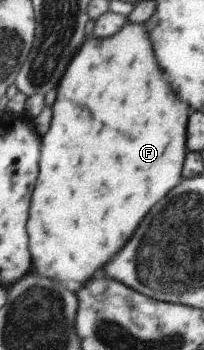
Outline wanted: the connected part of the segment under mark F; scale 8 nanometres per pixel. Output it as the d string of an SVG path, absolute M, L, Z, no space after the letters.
M128 22L108 40L90 35L62 82L52 130L42 138L44 174L31 208L32 256L40 276L60 282L90 282L126 248L152 206L182 178L188 106L168 88L144 24Z

